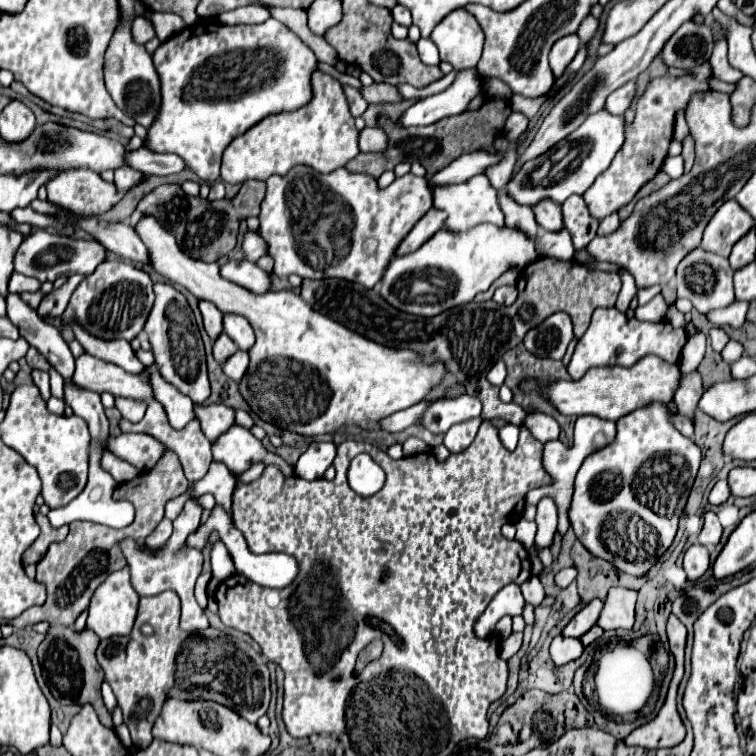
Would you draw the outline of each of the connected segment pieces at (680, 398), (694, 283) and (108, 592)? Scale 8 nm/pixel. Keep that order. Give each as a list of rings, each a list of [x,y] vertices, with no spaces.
[[[698,372],[682,374],[680,384],[678,384],[676,392],[674,392],[674,402],[678,406],[678,412],[692,418],[702,392],[704,392],[704,386],[702,386],[702,380],[700,380]]]
[[[696,248],[678,266],[678,272],[676,272],[678,298],[688,298],[700,314],[708,314],[710,310],[726,308],[736,300],[732,280],[734,280],[734,270],[728,266],[726,258],[720,258],[716,254],[708,254],[702,248]]]
[[[130,568],[112,572],[94,592],[88,608],[88,628],[100,638],[128,636],[134,628],[140,596],[132,588]]]

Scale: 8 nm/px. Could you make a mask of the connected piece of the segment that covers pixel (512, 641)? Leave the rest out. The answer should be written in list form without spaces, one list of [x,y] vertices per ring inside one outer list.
[[[522,632],[518,634],[512,634],[508,640],[502,642],[502,652],[500,652],[500,658],[502,660],[510,660],[522,646]]]

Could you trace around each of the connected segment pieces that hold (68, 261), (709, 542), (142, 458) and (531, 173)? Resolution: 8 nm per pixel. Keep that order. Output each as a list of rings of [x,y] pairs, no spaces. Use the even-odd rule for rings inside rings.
[[[36,230],[32,236],[24,238],[20,250],[16,252],[16,272],[24,276],[34,276],[40,282],[54,282],[58,276],[72,274],[92,274],[96,266],[106,258],[106,250],[100,242],[86,242],[72,236],[56,236],[46,230]]]
[[[706,512],[704,514],[704,528],[698,536],[698,542],[706,548],[714,548],[720,542],[722,536],[722,526],[718,522],[718,516],[714,512]]]
[[[120,434],[108,440],[108,450],[146,472],[156,466],[166,448],[148,434]]]
[[[600,110],[586,118],[586,122],[568,138],[564,138],[564,142],[558,142],[552,150],[548,150],[548,154],[540,154],[538,158],[524,162],[504,192],[524,206],[536,206],[544,198],[556,204],[564,204],[572,194],[584,194],[592,186],[592,182],[610,166],[622,144],[624,118]]]

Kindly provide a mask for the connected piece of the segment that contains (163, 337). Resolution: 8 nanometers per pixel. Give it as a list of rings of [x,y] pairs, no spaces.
[[[166,282],[154,284],[154,294],[156,294],[156,302],[154,302],[152,314],[148,316],[144,332],[148,334],[148,340],[152,344],[158,370],[168,384],[176,386],[182,394],[192,398],[192,402],[204,404],[206,398],[210,396],[206,354],[204,354],[204,344],[200,338],[198,326],[194,322],[194,314],[186,302],[186,296]]]

